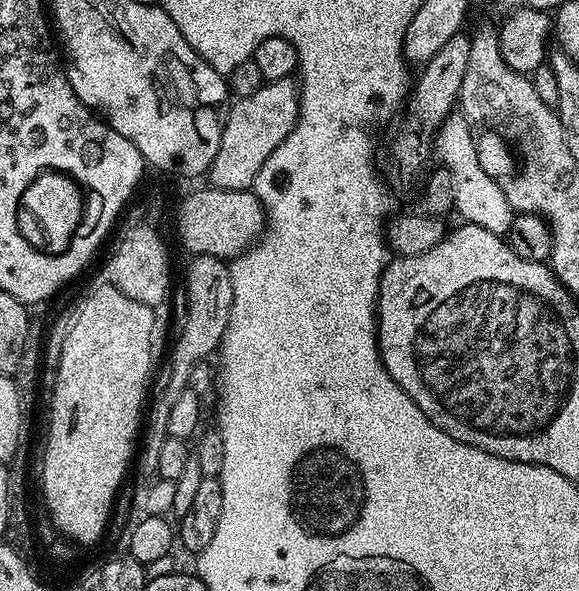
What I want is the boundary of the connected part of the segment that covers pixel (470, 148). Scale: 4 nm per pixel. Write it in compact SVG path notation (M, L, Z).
M453 114L444 119L444 124L436 131L434 149L440 156L444 156L442 167L452 172L452 179L456 181L456 198L461 205L468 204L467 223L477 224L494 234L504 236L510 230L510 222L514 210L502 194L498 182L482 170L482 162L478 162L478 150L473 125L469 124L463 114Z

